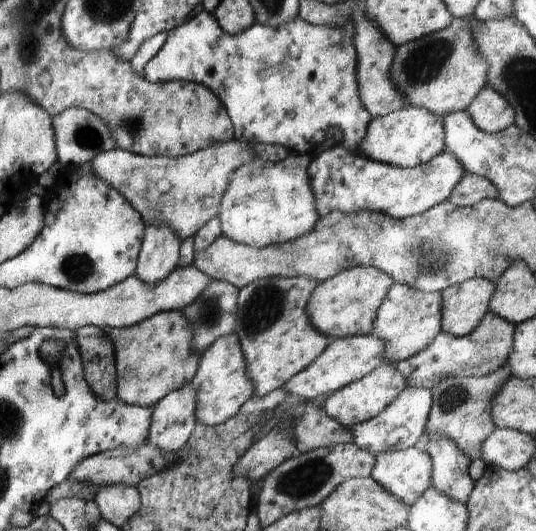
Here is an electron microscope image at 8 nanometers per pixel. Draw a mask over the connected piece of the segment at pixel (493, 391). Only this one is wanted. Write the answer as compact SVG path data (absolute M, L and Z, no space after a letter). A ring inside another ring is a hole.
M511 367L500 368L495 373L481 377L447 377L434 385L434 405L430 409L426 432L421 438L419 447L429 443L435 436L441 435L451 439L461 453L471 460L482 456L482 447L491 433L498 428L494 421L494 401L511 377Z

